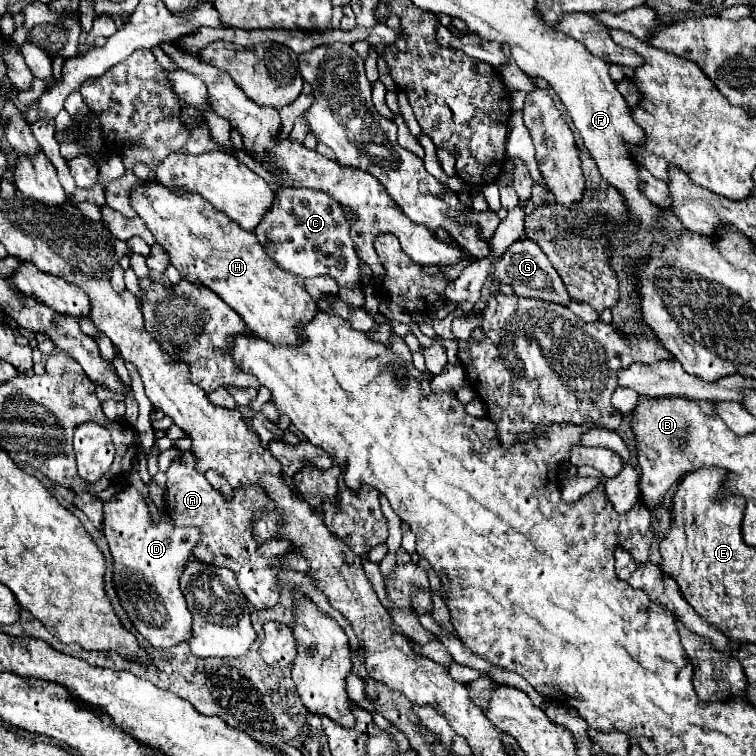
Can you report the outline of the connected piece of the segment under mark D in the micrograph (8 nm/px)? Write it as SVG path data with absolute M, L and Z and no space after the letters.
M126 486L104 502L102 532L114 558L114 588L132 626L156 650L166 650L188 640L192 618L186 608L184 594L180 592L178 578L200 538L198 528L180 528L166 514L162 514L160 520L154 520L148 510L146 496L138 488Z

